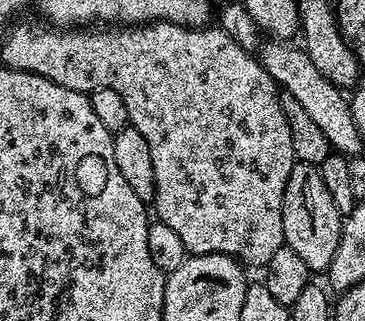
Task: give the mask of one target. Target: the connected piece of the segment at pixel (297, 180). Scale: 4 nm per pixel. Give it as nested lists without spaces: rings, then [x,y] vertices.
[[[296,162],[293,172],[289,172],[283,197],[284,243],[293,248],[301,260],[305,260],[312,272],[325,272],[331,267],[333,256],[337,256],[337,244],[342,231],[343,218],[337,204],[333,204],[333,196],[329,196],[329,188],[325,188],[325,180],[321,180],[318,166]]]

